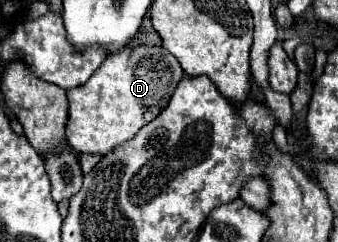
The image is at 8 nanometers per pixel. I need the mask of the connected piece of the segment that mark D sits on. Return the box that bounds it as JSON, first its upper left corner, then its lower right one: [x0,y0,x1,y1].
[66,47,184,155]

